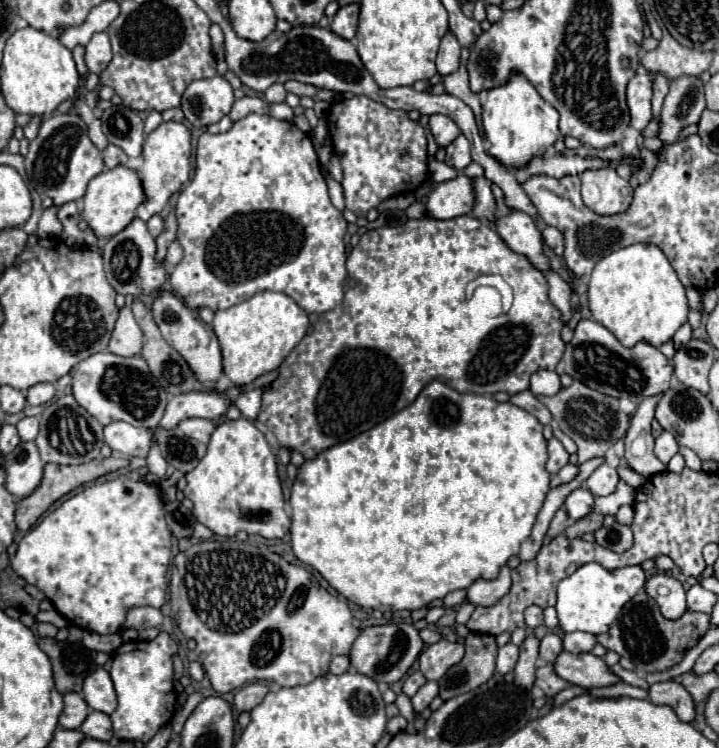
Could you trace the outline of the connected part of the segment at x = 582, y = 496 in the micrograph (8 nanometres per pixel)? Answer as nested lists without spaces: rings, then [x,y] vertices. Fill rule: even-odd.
[[[583,487],[571,491],[565,499],[565,511],[573,521],[589,515],[591,509],[593,509],[593,495]]]

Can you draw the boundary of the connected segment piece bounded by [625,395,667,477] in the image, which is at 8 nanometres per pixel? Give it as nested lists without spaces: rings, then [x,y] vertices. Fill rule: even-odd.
[[[661,395],[647,397],[637,413],[631,419],[631,427],[625,437],[625,461],[629,467],[643,477],[651,477],[659,471],[665,471],[667,465],[661,463],[653,455],[653,435],[651,435],[651,421],[653,421],[653,411]]]

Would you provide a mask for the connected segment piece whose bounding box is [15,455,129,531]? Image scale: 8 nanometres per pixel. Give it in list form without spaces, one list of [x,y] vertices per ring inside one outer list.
[[[107,457],[107,459],[95,459],[95,461],[89,461],[89,463],[83,463],[83,465],[57,465],[57,463],[47,463],[45,465],[45,473],[43,473],[43,481],[41,485],[25,499],[17,501],[17,513],[15,513],[15,523],[21,531],[27,531],[29,527],[33,527],[37,523],[37,519],[63,495],[67,495],[69,491],[81,487],[83,483],[89,483],[89,481],[95,481],[107,473],[113,473],[113,471],[119,471],[123,467],[129,467],[129,461],[125,457]]]

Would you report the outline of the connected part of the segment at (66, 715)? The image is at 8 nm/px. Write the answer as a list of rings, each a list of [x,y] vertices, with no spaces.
[[[65,693],[63,701],[65,701],[65,707],[59,717],[59,725],[65,729],[79,729],[85,717],[89,715],[89,705],[83,701],[79,693]]]

